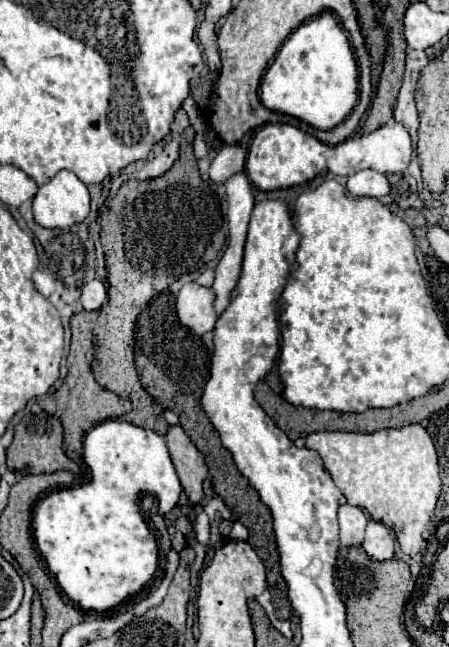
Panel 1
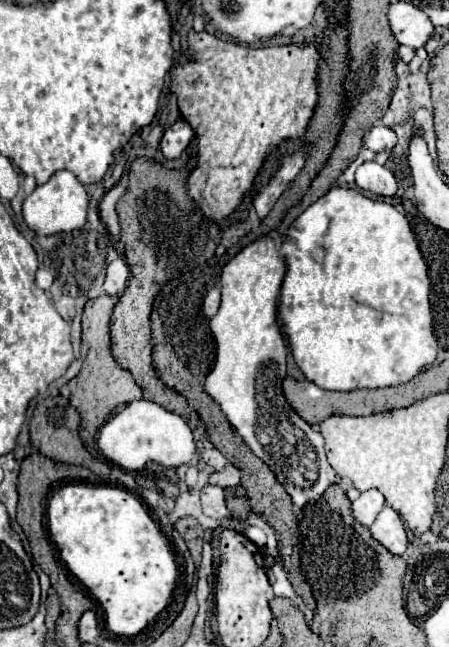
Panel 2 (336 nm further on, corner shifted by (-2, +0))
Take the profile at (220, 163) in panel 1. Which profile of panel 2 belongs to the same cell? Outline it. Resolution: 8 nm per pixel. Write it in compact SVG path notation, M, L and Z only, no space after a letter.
M210 288L208 290L208 294L206 294L206 298L204 298L204 302L202 302L202 312L204 312L204 316L214 316L216 314L216 310L218 310L218 306L220 306L220 288Z

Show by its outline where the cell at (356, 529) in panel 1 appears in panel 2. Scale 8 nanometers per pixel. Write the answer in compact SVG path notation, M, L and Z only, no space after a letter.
M366 490L352 502L352 514L362 526L372 526L384 506L386 498L378 490Z

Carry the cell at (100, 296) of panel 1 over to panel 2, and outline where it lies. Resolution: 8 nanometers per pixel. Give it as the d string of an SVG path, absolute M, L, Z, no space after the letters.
M124 258L110 262L108 268L106 268L106 280L104 280L104 286L102 286L104 292L108 296L120 294L126 288L128 276L130 276L130 270L128 270L128 264L124 262Z

